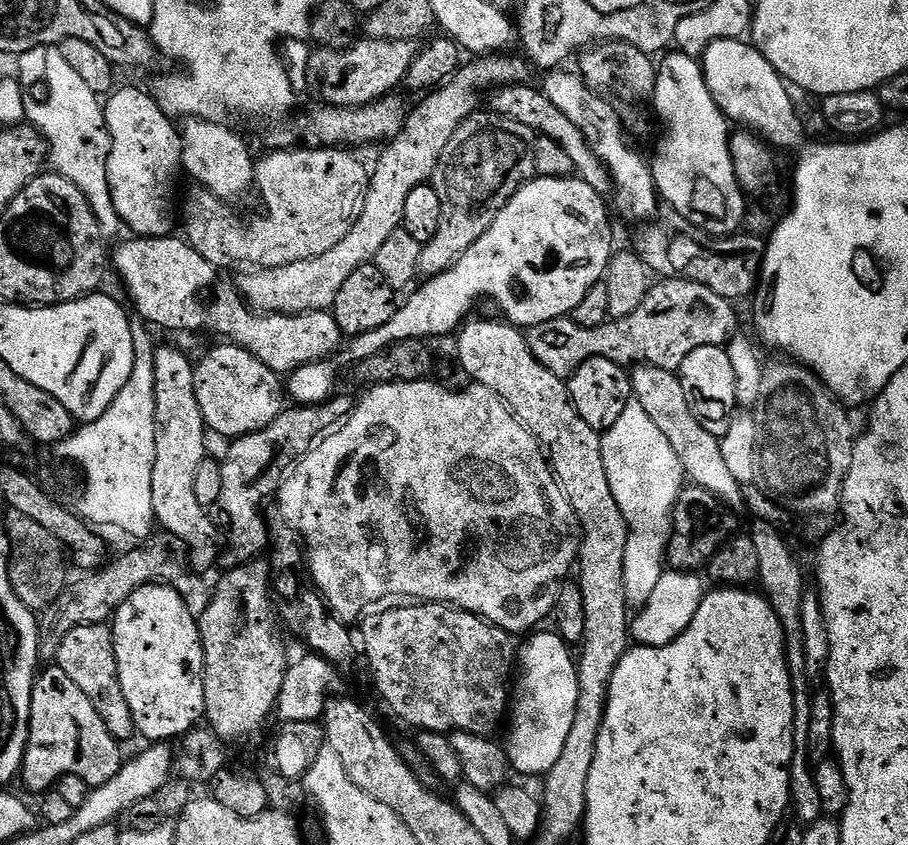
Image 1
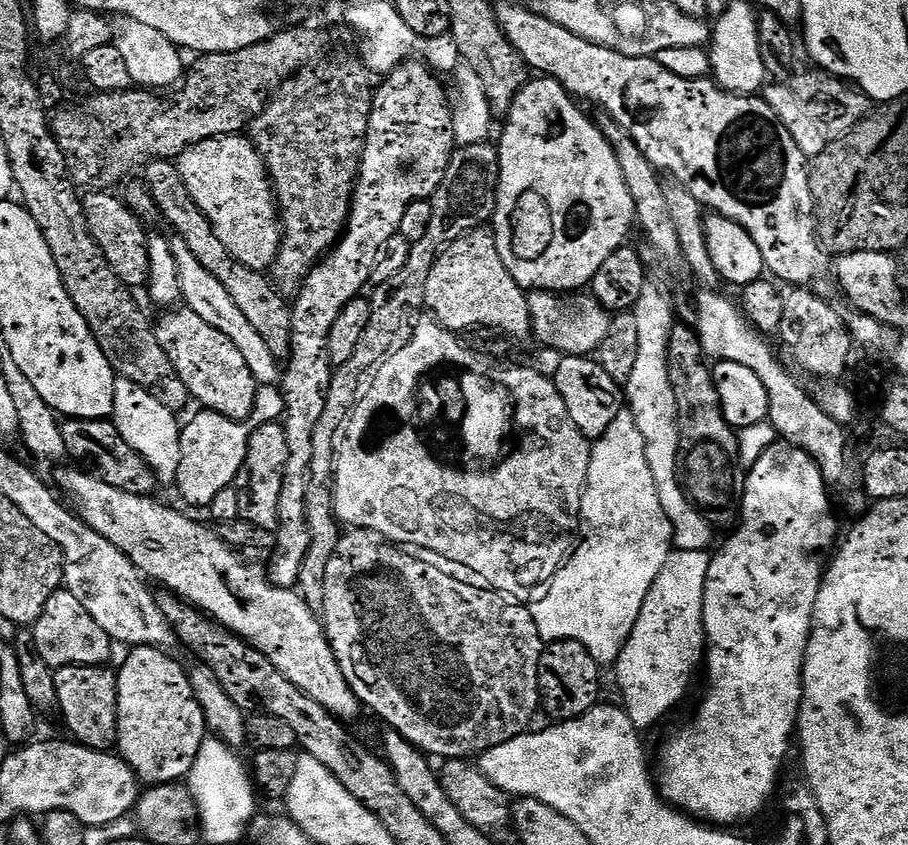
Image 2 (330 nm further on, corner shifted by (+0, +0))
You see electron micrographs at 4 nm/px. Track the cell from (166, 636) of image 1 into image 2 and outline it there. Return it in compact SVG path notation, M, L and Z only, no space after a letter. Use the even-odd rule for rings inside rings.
M132 648L124 665L116 672L118 698L118 730L116 742L119 755L136 771L145 785L170 784L187 777L198 758L198 750L206 739L208 724L192 689L192 677L165 651L156 648Z

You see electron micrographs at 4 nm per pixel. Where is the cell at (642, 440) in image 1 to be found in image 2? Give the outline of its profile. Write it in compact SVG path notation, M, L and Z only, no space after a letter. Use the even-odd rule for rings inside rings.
M621 410L618 418L610 422L610 430L606 430L606 434L602 434L592 444L590 470L580 515L586 521L588 537L575 545L564 565L554 574L539 599L531 605L532 617L534 626L538 626L538 634L545 642L582 642L582 646L590 650L600 665L612 666L622 654L624 644L638 622L638 614L652 583L658 578L667 556L674 549L672 523L666 510L662 510L662 498L658 498L658 486L654 486L654 474L650 474L650 462L646 462L644 439L631 412L627 410Z

